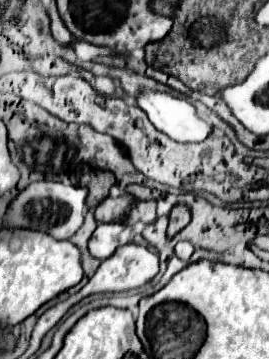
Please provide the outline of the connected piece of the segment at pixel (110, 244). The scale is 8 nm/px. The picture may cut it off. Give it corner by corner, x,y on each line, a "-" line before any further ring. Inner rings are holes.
113,222
113,224
99,224
93,232
93,236
89,238
87,242
87,248
89,248
89,254
103,260
107,258
109,254
113,254
117,250
117,240
115,236
123,230
123,224
119,222

